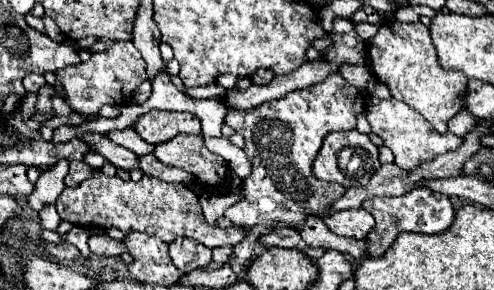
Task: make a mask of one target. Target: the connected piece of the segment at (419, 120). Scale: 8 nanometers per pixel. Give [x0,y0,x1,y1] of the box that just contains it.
[366,100,462,170]

